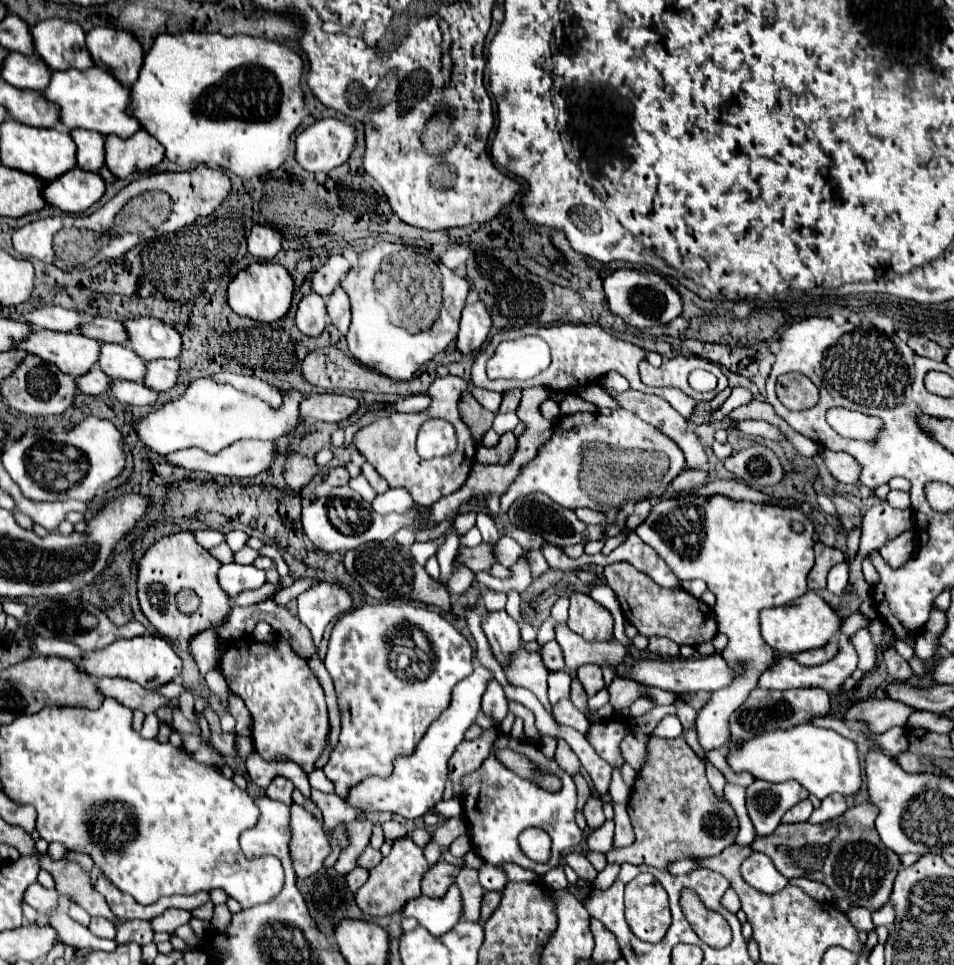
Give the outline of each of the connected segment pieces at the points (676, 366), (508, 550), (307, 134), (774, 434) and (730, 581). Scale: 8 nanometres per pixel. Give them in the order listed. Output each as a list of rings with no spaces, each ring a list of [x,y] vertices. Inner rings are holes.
[[[674,356],[670,360],[664,360],[660,368],[654,368],[644,360],[644,362],[640,362],[640,376],[646,386],[674,386],[698,400],[712,400],[720,390],[724,390],[728,386],[728,380],[722,374],[722,370],[718,368],[718,364],[714,364],[706,358],[700,358],[700,356]],[[696,368],[708,370],[718,378],[716,390],[698,392],[688,384],[688,374]]]
[[[504,536],[496,542],[496,556],[498,556],[498,562],[504,564],[506,568],[512,568],[522,556],[524,556],[526,548],[522,548],[514,538],[510,536]]]
[[[324,118],[308,126],[296,138],[296,160],[308,172],[330,172],[332,168],[344,164],[356,148],[356,128],[338,120],[338,118]]]
[[[746,420],[746,422],[738,422],[738,428],[746,434],[752,434],[752,436],[760,436],[760,438],[768,438],[768,440],[774,440],[774,442],[780,442],[784,440],[784,436],[780,434],[780,430],[776,426],[770,426],[768,422],[762,422],[762,420]]]
[[[684,494],[684,496],[674,496],[670,500],[658,502],[652,508],[652,512],[648,514],[648,518],[636,528],[636,534],[662,556],[662,560],[668,564],[668,568],[676,574],[676,578],[680,582],[700,578],[708,584],[708,590],[716,596],[714,612],[716,612],[718,632],[728,636],[728,646],[722,650],[722,658],[726,660],[726,664],[730,664],[734,668],[736,668],[736,664],[738,664],[738,668],[742,664],[744,672],[734,676],[730,686],[712,692],[712,698],[708,700],[704,710],[700,710],[700,714],[698,714],[696,730],[698,730],[700,746],[704,750],[722,748],[730,738],[728,716],[740,704],[744,704],[744,700],[748,698],[748,692],[756,688],[756,680],[760,678],[760,674],[766,672],[766,668],[774,660],[774,650],[764,642],[764,638],[760,634],[760,612],[764,608],[790,604],[792,600],[796,600],[808,592],[806,578],[814,566],[814,550],[812,550],[814,548],[814,542],[812,542],[814,524],[798,508],[788,510],[788,508],[772,506],[772,504],[754,504],[754,502],[742,502],[742,500],[738,502],[728,496],[720,496],[720,494],[716,494],[716,496]],[[792,520],[798,520],[804,524],[802,534],[792,532],[792,528],[790,528]]]

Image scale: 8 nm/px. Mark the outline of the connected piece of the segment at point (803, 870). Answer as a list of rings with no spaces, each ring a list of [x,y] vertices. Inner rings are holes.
[[[866,802],[848,808],[838,820],[814,826],[810,822],[780,824],[770,836],[756,836],[750,844],[756,852],[764,852],[772,858],[774,866],[786,876],[804,876],[820,880],[834,890],[834,898],[850,898],[856,906],[878,910],[886,904],[892,892],[894,878],[900,868],[900,860],[894,852],[888,852],[874,830],[876,808]]]

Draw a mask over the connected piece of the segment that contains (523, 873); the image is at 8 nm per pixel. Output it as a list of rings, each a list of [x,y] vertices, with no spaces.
[[[504,863],[500,867],[505,872],[508,882],[530,882],[538,877],[534,871],[524,869],[513,863]]]

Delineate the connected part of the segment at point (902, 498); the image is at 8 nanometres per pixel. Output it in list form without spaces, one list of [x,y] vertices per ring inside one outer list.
[[[890,490],[890,494],[886,496],[886,500],[888,500],[888,504],[890,504],[892,508],[900,508],[900,510],[910,508],[910,496],[908,496],[908,492]]]

